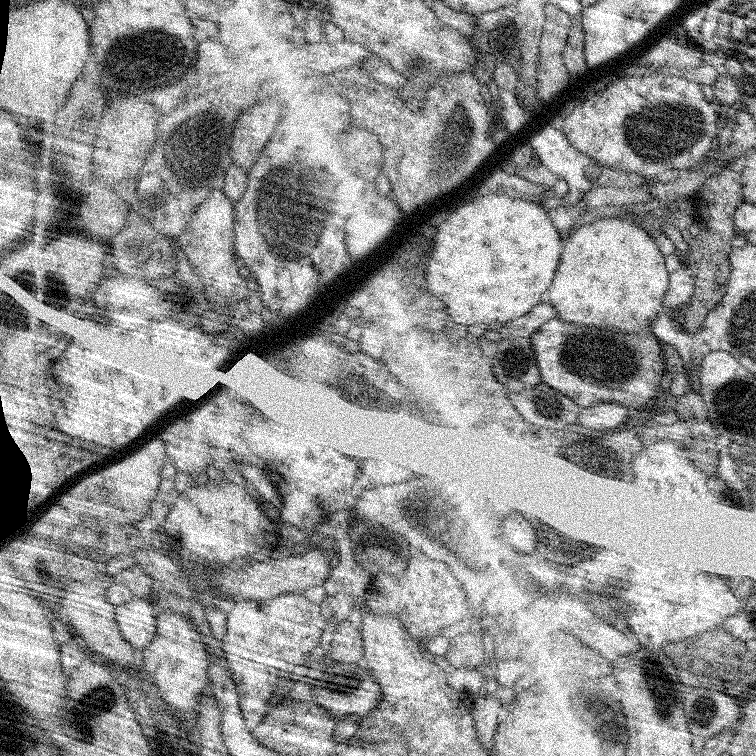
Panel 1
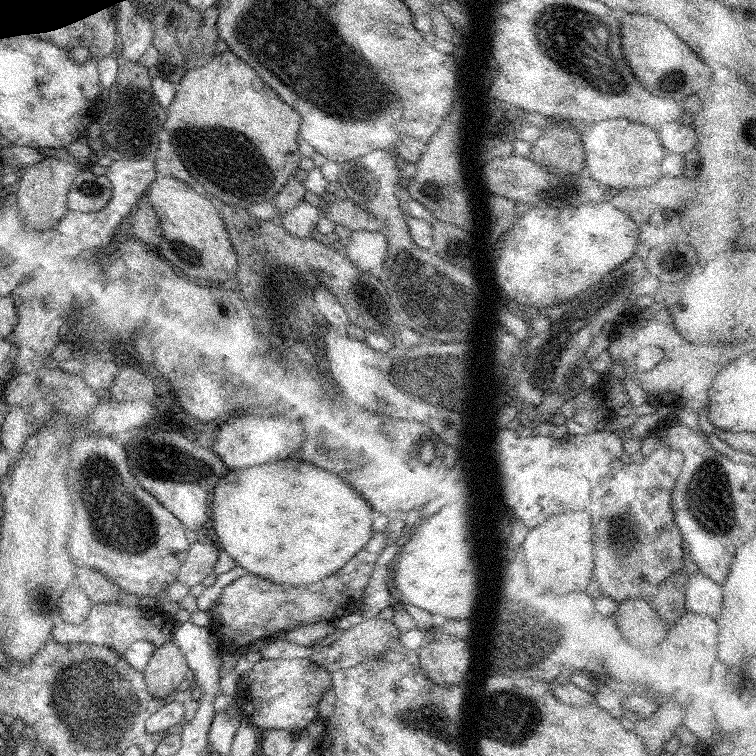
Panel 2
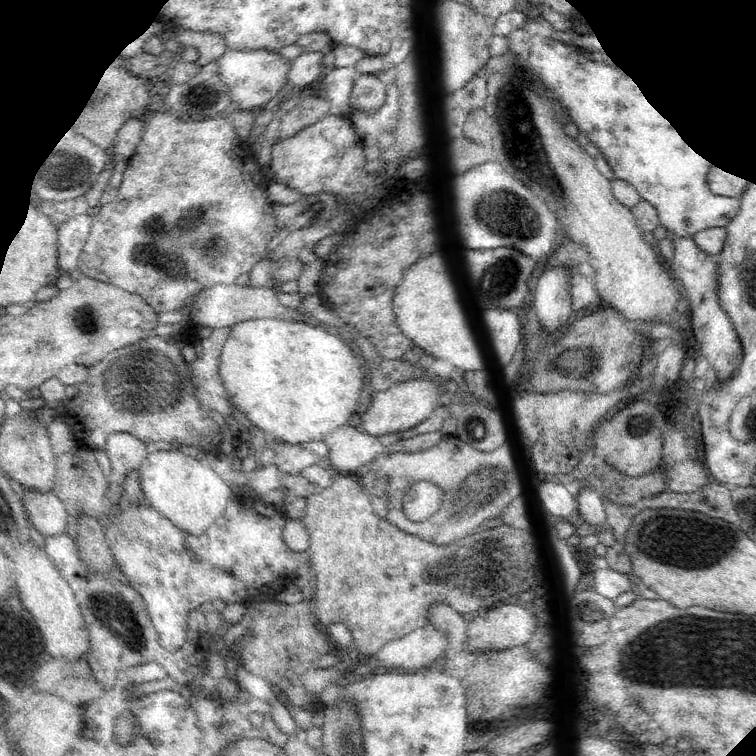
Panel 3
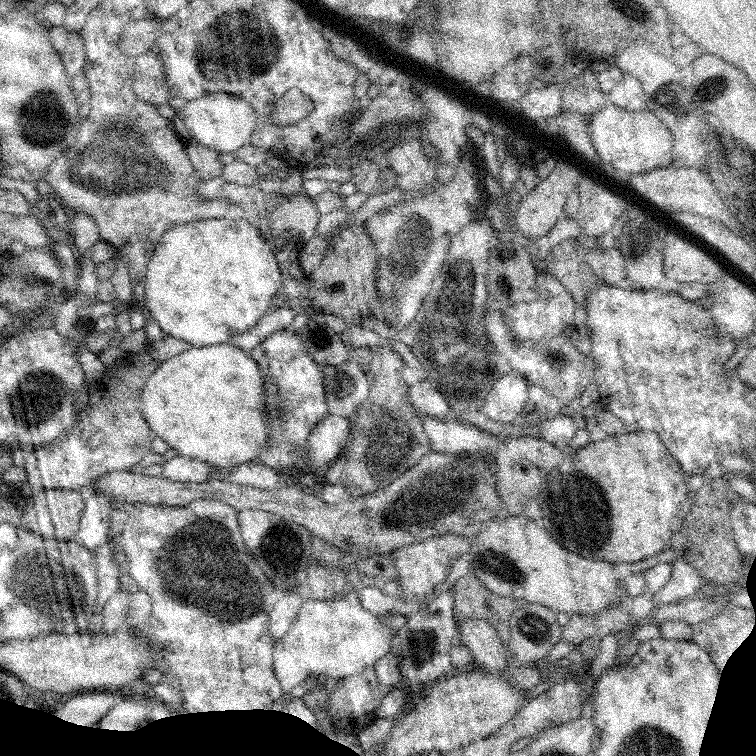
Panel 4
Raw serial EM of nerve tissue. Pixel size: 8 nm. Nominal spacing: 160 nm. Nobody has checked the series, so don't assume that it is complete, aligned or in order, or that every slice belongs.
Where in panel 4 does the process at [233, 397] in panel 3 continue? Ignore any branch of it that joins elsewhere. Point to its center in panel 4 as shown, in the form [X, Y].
[208, 281]

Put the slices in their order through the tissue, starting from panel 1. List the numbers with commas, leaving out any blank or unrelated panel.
1, 4, 2, 3

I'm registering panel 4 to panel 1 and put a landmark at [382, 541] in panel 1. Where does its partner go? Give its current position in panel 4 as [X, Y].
[490, 275]

